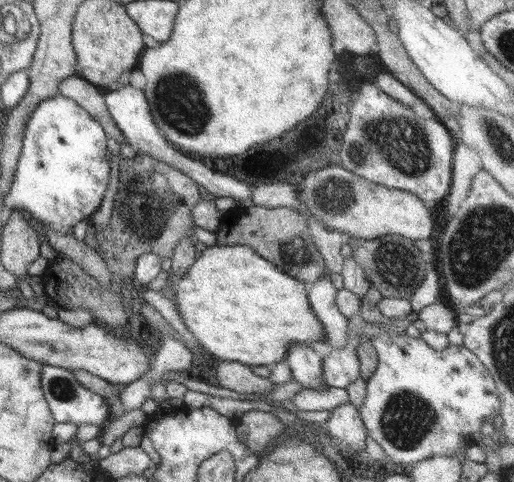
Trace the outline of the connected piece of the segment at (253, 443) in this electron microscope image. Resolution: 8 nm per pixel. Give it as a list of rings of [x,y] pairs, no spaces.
[[[264,409],[248,411],[242,415],[242,418],[232,418],[231,421],[236,427],[238,437],[246,434],[244,445],[257,456],[264,453],[272,439],[280,437],[286,430],[284,423],[281,423],[272,413],[266,413]]]

